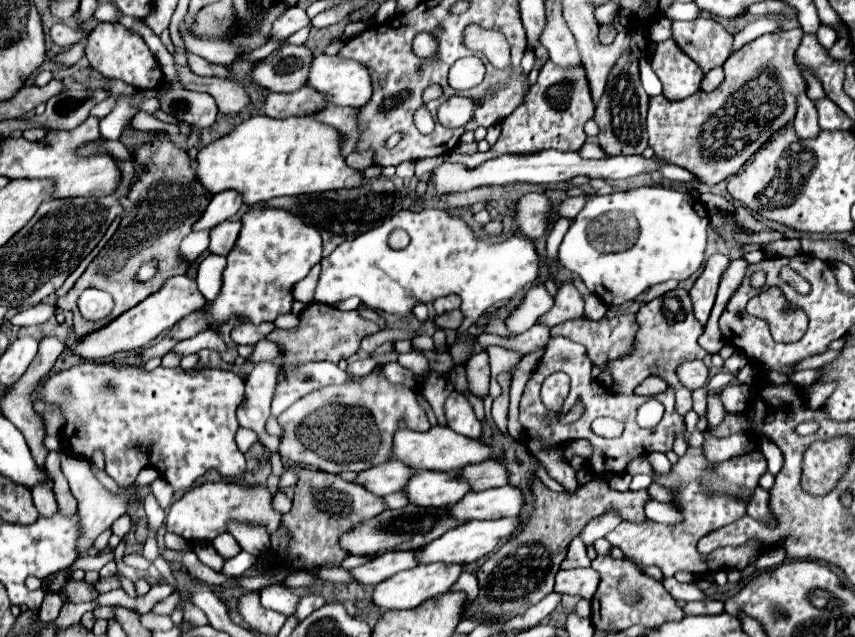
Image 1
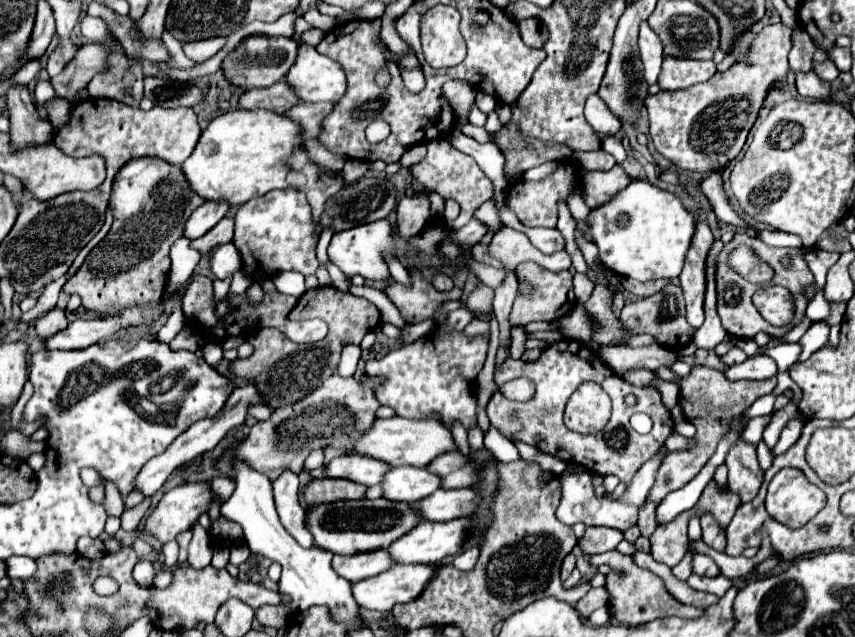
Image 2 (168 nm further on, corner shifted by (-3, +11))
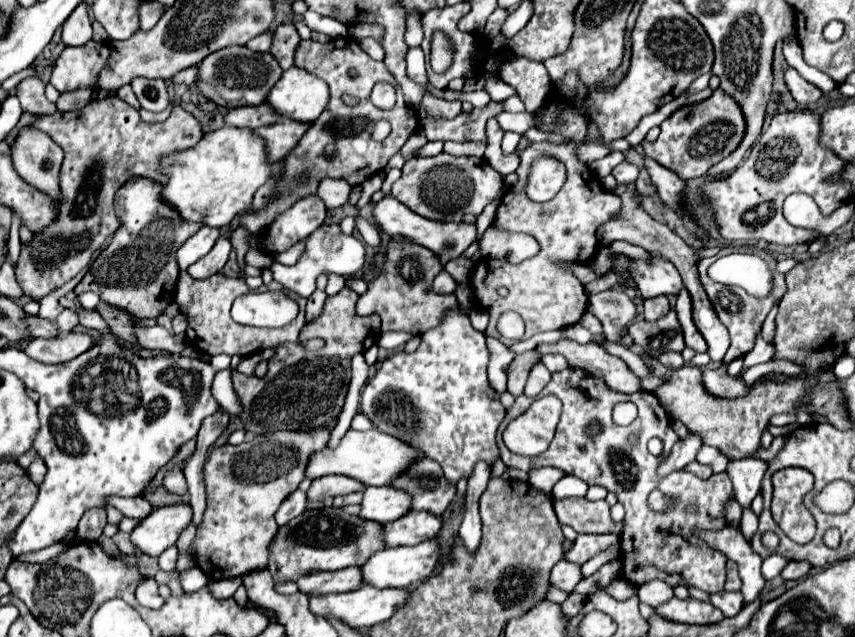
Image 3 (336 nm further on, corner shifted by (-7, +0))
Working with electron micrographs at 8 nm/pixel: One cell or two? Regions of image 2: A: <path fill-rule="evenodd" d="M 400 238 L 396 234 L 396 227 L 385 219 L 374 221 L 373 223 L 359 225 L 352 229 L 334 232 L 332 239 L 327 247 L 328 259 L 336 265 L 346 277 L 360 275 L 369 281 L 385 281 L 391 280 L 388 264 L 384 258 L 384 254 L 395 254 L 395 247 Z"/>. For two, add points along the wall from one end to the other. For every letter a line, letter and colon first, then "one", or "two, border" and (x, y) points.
A: one

